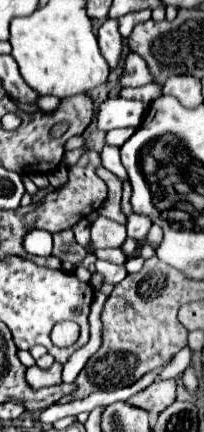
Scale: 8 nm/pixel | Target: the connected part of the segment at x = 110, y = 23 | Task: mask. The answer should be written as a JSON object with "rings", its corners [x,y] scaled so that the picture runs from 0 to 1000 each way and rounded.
{"rings":[[[529,42],[490,69],[480,69],[480,106],[490,120],[510,130],[510,139],[529,144],[539,162],[578,157],[588,130],[598,130],[598,83],[578,79],[578,51]]]}

